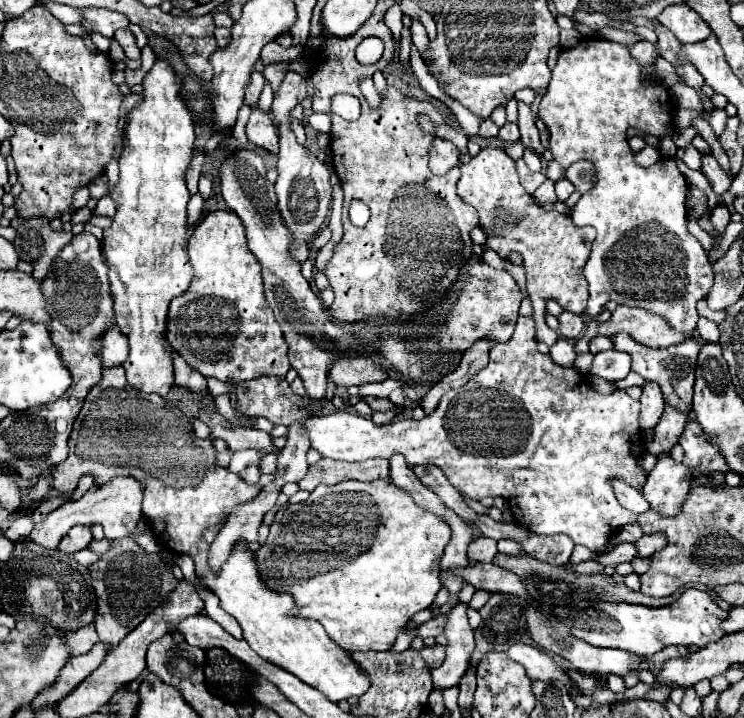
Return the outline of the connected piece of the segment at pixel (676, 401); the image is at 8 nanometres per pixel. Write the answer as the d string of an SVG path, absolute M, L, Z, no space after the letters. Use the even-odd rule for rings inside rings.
M618 334L612 338L614 348L616 350L624 350L632 356L632 370L638 372L640 376L644 376L648 382L656 382L662 390L664 400L670 406L676 406L676 410L688 410L692 412L692 396L694 396L694 368L696 368L696 356L698 350L706 344L698 338L692 340L684 340L678 342L676 346L664 348L664 350L656 350L656 348L648 348L642 346L638 342L634 342L628 334Z

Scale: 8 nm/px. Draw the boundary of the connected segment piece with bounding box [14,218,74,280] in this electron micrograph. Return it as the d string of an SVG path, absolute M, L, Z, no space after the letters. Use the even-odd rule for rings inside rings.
M30 218L16 228L16 252L20 260L34 266L32 276L42 280L52 266L56 254L72 240L72 232L52 230L48 218Z

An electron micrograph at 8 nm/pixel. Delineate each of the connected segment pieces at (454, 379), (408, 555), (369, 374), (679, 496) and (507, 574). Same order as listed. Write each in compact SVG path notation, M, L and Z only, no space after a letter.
M482 338L480 342L474 342L474 344L464 352L464 356L462 356L462 360L460 360L460 366L458 366L454 372L446 374L440 382L436 382L436 384L428 390L428 394L426 394L424 400L422 400L422 408L424 408L426 414L434 412L434 406L438 406L442 394L446 394L446 392L452 390L452 388L464 386L476 372L480 372L480 370L488 364L490 346L492 346L492 344L488 342L488 338Z
M346 480L334 486L318 486L306 502L288 506L282 518L270 524L266 544L256 550L256 566L270 590L292 594L296 602L292 614L320 622L328 636L344 650L388 652L406 622L416 612L430 608L442 588L438 566L448 538L448 524L422 510L406 490L382 480Z
M340 358L332 364L330 380L336 386L360 386L368 382L384 382L388 378L388 370L372 358Z
M662 456L648 474L642 496L648 500L652 510L670 518L672 514L680 514L680 506L690 490L690 478L692 472L684 464L676 464L672 458Z
M480 562L480 564L466 566L464 570L460 570L460 578L464 578L464 582L472 584L476 590L506 592L506 594L516 594L516 596L530 600L520 578L516 578L516 574L512 574L510 570L494 566L492 562L488 564Z

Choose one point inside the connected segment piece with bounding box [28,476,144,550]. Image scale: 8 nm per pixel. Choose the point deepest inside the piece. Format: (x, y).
(117, 505)

